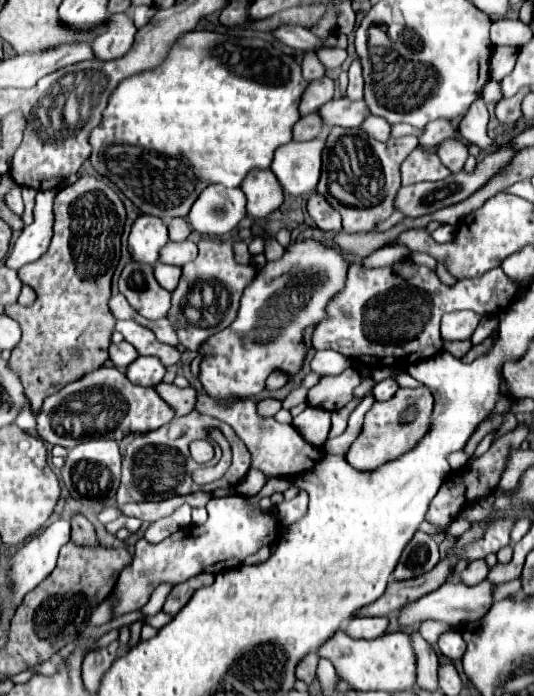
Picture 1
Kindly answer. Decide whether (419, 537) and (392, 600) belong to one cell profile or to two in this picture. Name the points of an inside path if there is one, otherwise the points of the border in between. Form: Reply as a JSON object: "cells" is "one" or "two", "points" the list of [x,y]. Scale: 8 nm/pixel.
{"cells":"two","points":[[393,581],[409,580],[416,576],[421,576],[435,568],[436,564],[441,560]]}

